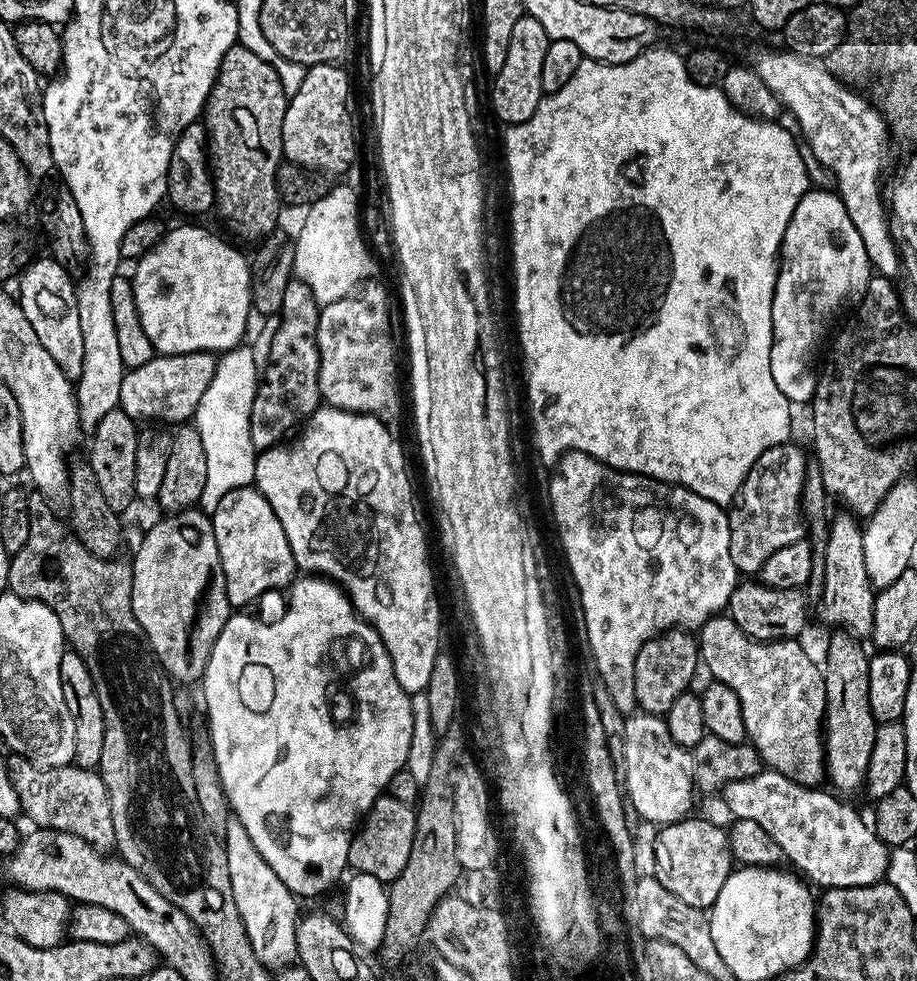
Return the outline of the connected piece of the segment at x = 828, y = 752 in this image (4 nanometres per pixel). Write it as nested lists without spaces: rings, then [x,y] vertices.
[[[839,630],[831,633],[822,659],[826,710],[824,711],[824,755],[826,776],[837,793],[856,792],[865,787],[870,754],[878,727],[870,710],[870,659],[859,639]]]

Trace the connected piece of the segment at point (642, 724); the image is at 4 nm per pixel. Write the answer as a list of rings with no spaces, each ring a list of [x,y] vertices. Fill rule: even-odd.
[[[637,711],[624,724],[624,764],[622,760],[622,787],[631,811],[655,826],[673,824],[685,819],[692,808],[695,766],[693,753],[680,748],[670,738],[667,719]]]

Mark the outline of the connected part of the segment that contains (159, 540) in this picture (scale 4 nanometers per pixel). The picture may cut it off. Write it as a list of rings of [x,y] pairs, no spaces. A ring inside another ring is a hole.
[[[199,507],[188,508],[184,512],[173,512],[163,517],[144,537],[136,548],[136,557],[130,560],[132,565],[132,605],[134,606],[134,618],[138,618],[138,626],[142,626],[144,638],[147,640],[152,652],[156,655],[156,661],[173,681],[181,680],[188,684],[191,680],[199,681],[203,677],[206,666],[210,662],[210,654],[214,650],[214,642],[218,642],[218,634],[222,634],[222,626],[226,626],[230,615],[230,605],[226,594],[226,578],[222,574],[222,558],[218,554],[218,542],[214,538],[214,526],[209,513]]]

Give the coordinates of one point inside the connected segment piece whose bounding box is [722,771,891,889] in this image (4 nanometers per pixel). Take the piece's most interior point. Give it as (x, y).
(827, 839)

